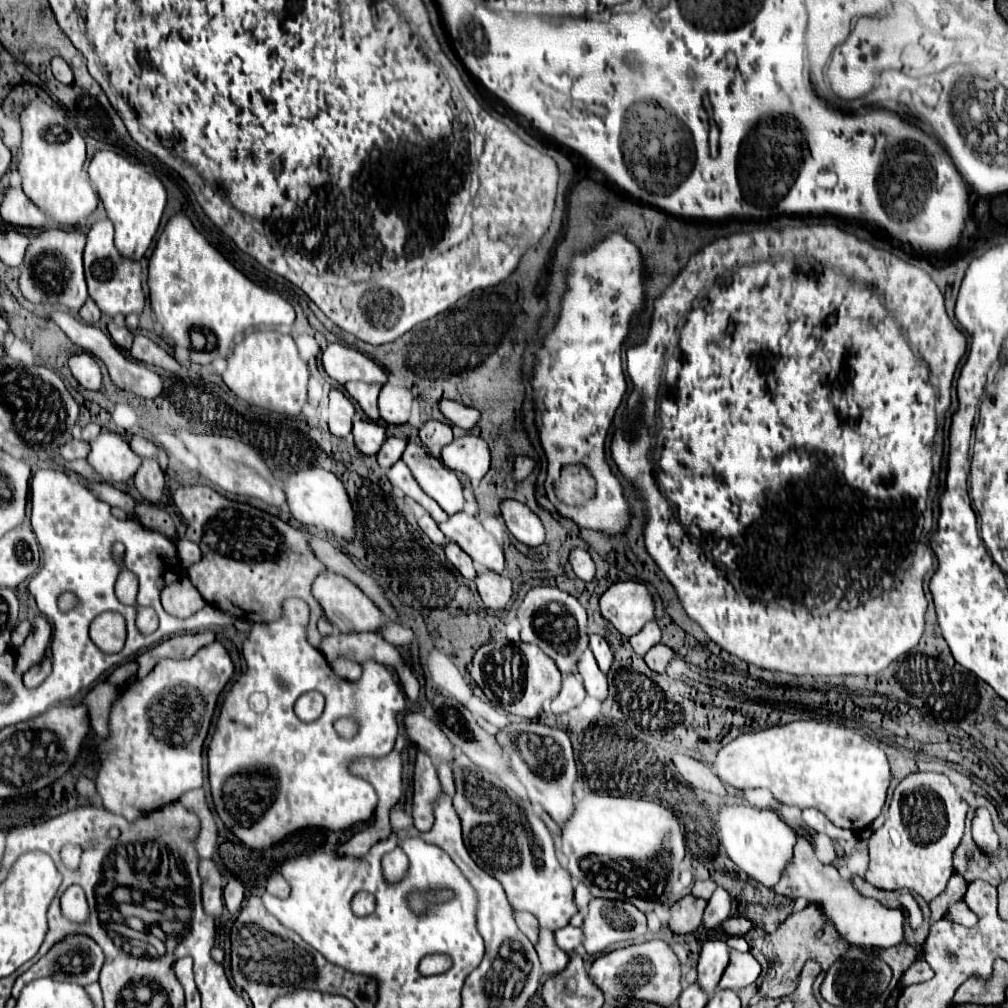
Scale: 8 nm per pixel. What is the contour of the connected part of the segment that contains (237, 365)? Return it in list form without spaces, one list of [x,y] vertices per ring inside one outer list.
[[[255,331],[235,345],[229,357],[229,367],[223,373],[225,385],[249,405],[265,407],[269,411],[299,415],[307,399],[307,363],[299,357],[297,345],[291,335],[281,335],[275,331]]]

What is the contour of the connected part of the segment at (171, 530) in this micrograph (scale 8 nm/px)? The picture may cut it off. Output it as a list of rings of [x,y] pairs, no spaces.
[[[139,501],[137,507],[135,507],[135,511],[137,511],[137,515],[139,515],[139,519],[141,519],[143,525],[167,533],[173,541],[177,539],[177,537],[175,537],[175,535],[177,535],[177,533],[175,533],[175,525],[173,525],[171,517],[169,517],[161,507],[153,507],[153,505],[149,505],[149,503]]]

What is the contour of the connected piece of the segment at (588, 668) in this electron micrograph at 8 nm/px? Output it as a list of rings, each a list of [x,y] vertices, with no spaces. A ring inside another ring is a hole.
[[[591,653],[587,657],[581,657],[577,667],[583,677],[583,687],[587,695],[599,701],[605,701],[607,699],[607,675],[601,673],[601,669],[595,665],[595,657]]]

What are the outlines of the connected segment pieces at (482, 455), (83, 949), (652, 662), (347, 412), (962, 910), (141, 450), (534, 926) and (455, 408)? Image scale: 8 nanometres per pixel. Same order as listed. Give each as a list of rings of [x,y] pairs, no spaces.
[[[463,435],[441,451],[441,459],[451,471],[479,481],[489,471],[489,445],[477,435]]]
[[[71,935],[71,937],[65,937],[63,941],[55,943],[47,955],[43,959],[39,959],[35,965],[31,965],[21,977],[17,977],[15,985],[13,985],[13,997],[17,999],[21,989],[35,981],[35,979],[41,979],[41,977],[51,977],[55,981],[71,981],[71,983],[77,983],[77,985],[89,985],[89,983],[95,983],[97,977],[99,977],[99,971],[101,971],[101,965],[103,965],[103,951],[101,947],[87,935]]]
[[[653,645],[649,653],[645,653],[645,663],[657,673],[665,673],[665,667],[671,659],[673,659],[673,651],[667,645]]]
[[[331,389],[329,393],[329,429],[337,437],[347,437],[351,433],[351,419],[353,419],[353,403],[351,399],[339,391]]]
[[[963,901],[953,903],[953,905],[947,909],[947,917],[949,917],[949,921],[957,921],[957,923],[961,923],[961,925],[965,925],[965,927],[973,927],[973,925],[977,923],[975,913],[971,913],[969,907],[967,907]]]
[[[131,437],[129,443],[131,443],[131,449],[133,449],[141,459],[155,459],[155,461],[161,465],[161,469],[167,467],[167,455],[165,455],[165,451],[159,449],[159,447],[155,447],[151,441],[147,441],[147,439],[143,439],[143,437]]]
[[[513,911],[519,929],[535,943],[537,941],[537,931],[539,931],[539,923],[531,913],[523,913],[523,911]]]
[[[441,399],[439,401],[439,411],[445,415],[445,419],[461,429],[469,429],[477,423],[479,419],[479,411],[473,409],[473,407],[465,407],[457,401],[451,401],[451,399]]]

